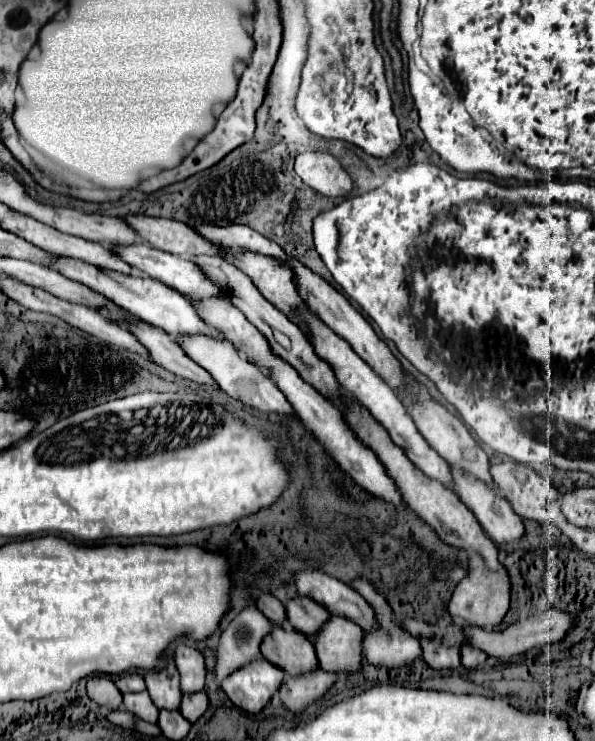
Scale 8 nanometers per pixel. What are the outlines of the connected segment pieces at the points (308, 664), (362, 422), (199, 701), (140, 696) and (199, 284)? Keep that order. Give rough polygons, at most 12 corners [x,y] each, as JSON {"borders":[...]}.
{"borders":[[[273,625],[261,655],[289,675],[317,667],[311,639]],[[367,417],[355,435],[377,453],[405,503],[441,541],[467,553],[449,613],[497,627],[509,573],[475,515],[423,477]],[[185,693],[179,711],[197,721],[205,713],[207,695]],[[147,691],[125,693],[123,705],[143,721],[157,723],[159,709]],[[149,245],[115,249],[191,301],[227,297],[197,263]]]}

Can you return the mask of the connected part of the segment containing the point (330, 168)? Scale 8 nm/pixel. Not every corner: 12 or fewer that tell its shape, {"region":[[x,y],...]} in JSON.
{"region":[[329,153],[295,159],[295,173],[327,197],[345,197],[353,183]]}

